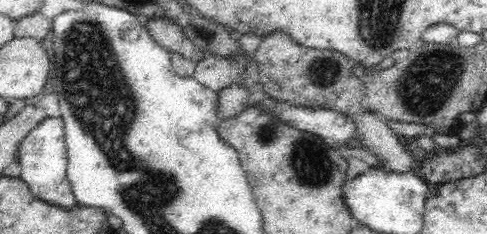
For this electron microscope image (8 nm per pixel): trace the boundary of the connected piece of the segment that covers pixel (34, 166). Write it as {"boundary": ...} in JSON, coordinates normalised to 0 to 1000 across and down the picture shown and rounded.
{"boundary":[[[97,500],[80,521],[47,598],[39,632],[43,769],[55,786],[72,846],[125,889],[150,889],[156,846],[138,765],[140,658],[136,637],[131,521],[127,500]]]}

